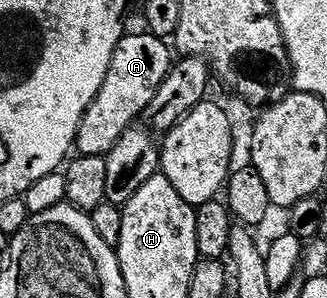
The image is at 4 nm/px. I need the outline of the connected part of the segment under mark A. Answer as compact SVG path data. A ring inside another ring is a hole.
M125 33L114 48L106 80L98 92L97 98L100 102L95 99L88 105L76 131L74 146L81 155L98 157L108 154L114 148L115 141L122 136L122 132L147 111L148 105L154 100L156 89L164 83L166 76L172 71L173 47L169 43L167 46L159 33L145 33Z

